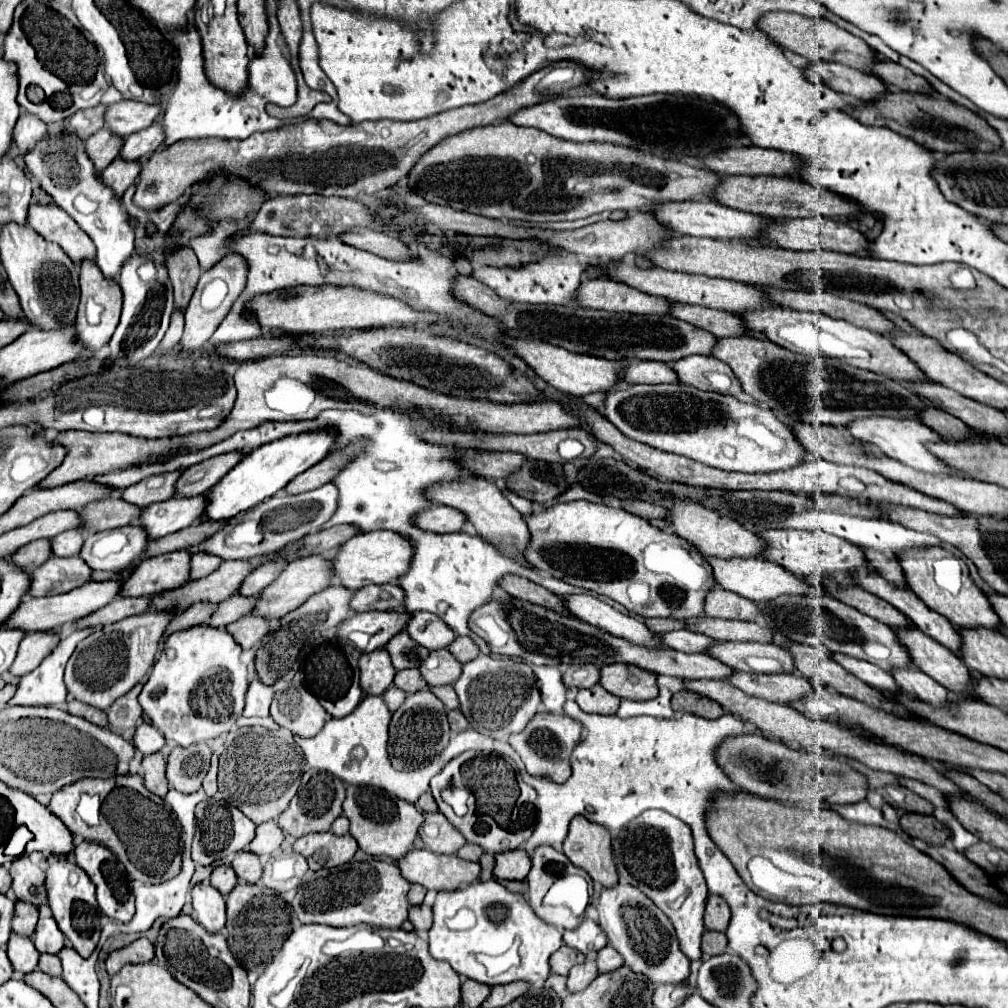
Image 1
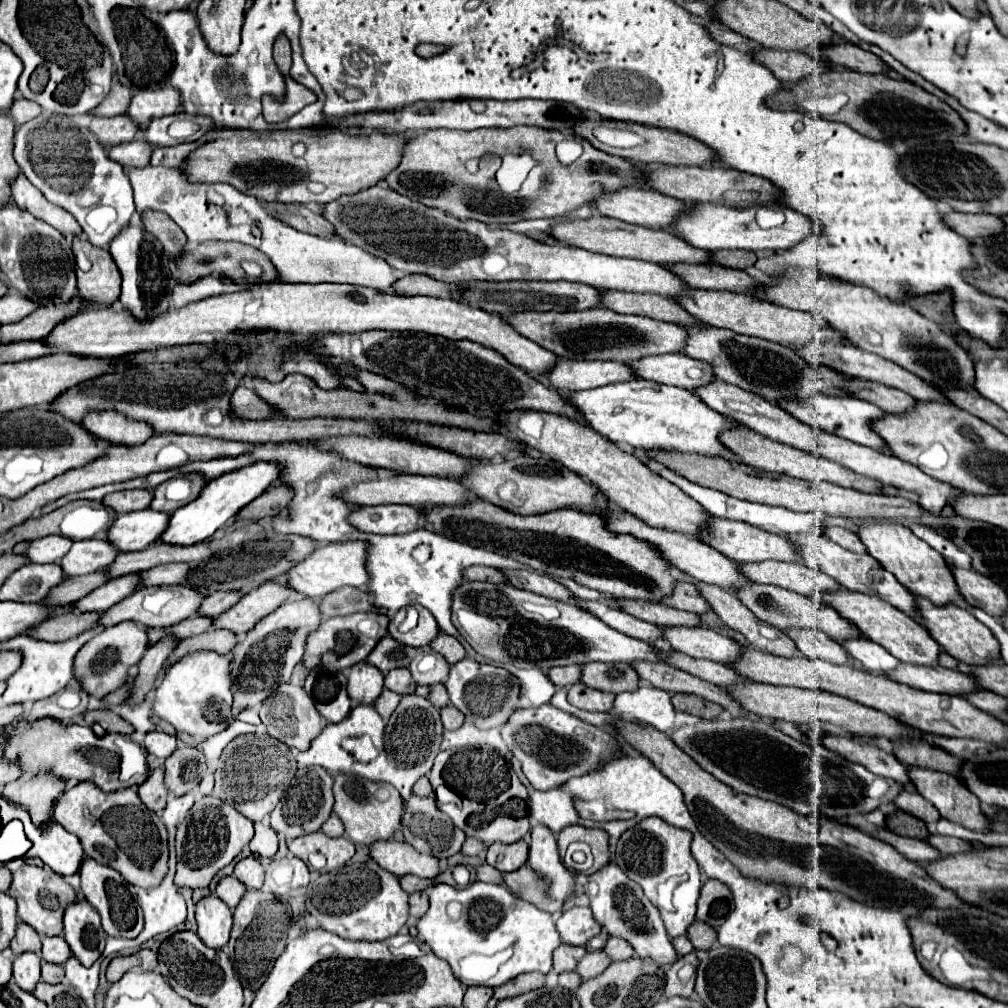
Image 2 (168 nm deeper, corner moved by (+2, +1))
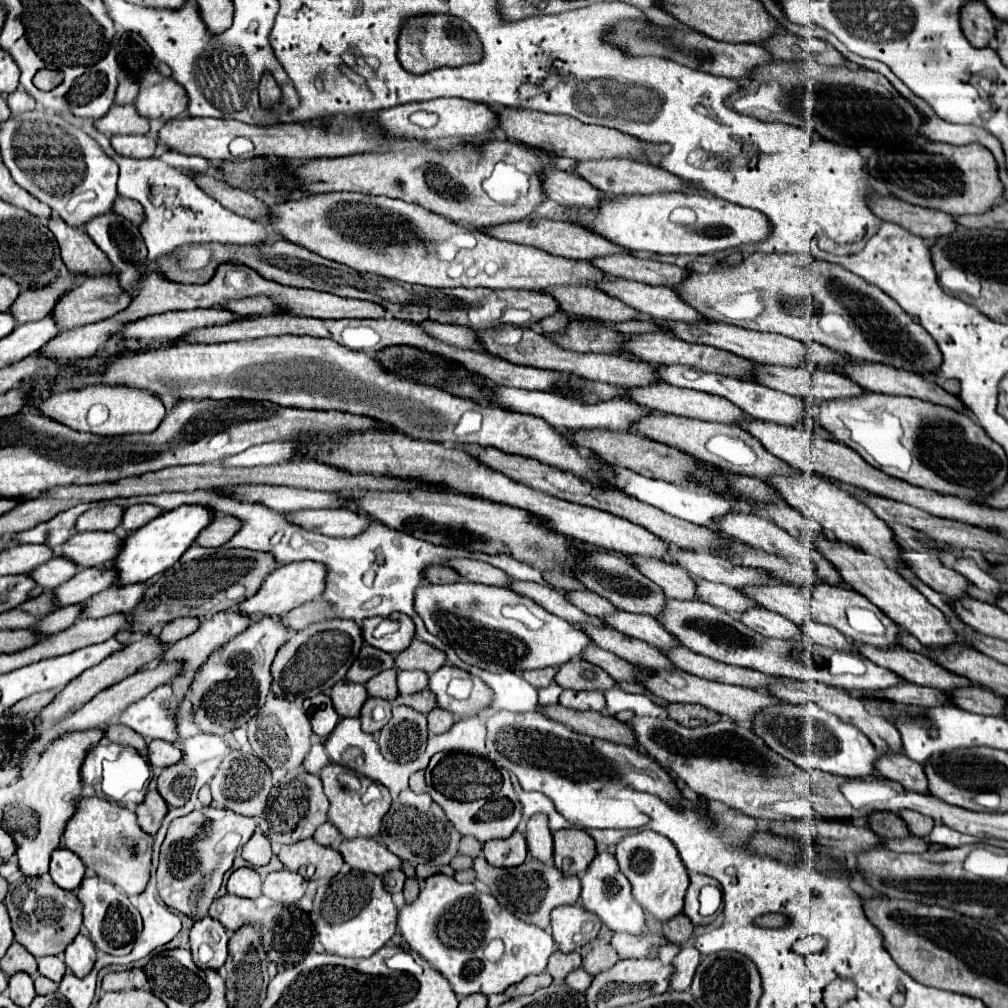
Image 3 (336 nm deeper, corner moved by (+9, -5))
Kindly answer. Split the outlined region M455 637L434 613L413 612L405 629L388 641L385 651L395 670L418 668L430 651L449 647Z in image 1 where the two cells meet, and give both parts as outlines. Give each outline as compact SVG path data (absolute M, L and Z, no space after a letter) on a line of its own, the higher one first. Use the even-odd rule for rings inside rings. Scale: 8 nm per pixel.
M413 612L403 631L429 652L449 647L457 637L440 617L430 612Z
M405 631L394 635L385 646L385 651L390 657L392 666L398 671L418 668L422 659L429 654L429 649L418 645Z

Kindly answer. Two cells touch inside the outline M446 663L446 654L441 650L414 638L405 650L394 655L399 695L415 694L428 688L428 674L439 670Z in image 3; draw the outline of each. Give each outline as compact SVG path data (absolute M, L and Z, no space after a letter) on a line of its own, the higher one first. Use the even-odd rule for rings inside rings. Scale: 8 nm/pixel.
M416 638L408 643L405 650L394 655L394 665L398 671L422 670L426 674L432 674L446 663L446 654Z
M422 670L398 671L396 681L399 695L415 694L428 688L428 674Z

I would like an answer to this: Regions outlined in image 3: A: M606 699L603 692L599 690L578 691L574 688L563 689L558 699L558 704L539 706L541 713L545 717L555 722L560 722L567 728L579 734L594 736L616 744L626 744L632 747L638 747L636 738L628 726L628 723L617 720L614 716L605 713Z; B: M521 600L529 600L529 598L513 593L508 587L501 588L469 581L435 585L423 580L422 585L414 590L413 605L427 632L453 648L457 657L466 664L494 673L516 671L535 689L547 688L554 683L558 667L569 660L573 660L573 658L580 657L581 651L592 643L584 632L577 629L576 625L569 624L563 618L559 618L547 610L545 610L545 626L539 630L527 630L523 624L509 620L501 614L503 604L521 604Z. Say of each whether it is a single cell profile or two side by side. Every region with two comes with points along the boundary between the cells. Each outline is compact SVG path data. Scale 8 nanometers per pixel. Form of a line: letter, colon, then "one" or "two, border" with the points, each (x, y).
A: two, border (558, 703), (574, 709), (591, 709), (604, 712)
B: two, border (557, 667), (548, 666), (525, 669), (521, 674)

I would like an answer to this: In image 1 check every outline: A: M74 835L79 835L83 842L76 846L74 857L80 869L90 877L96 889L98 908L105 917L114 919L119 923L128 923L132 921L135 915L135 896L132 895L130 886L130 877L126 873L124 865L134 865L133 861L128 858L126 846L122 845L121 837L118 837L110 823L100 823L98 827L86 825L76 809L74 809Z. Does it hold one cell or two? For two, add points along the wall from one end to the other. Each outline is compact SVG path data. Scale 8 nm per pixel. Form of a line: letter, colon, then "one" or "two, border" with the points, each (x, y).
A: two, border (83, 841), (103, 844), (124, 864)

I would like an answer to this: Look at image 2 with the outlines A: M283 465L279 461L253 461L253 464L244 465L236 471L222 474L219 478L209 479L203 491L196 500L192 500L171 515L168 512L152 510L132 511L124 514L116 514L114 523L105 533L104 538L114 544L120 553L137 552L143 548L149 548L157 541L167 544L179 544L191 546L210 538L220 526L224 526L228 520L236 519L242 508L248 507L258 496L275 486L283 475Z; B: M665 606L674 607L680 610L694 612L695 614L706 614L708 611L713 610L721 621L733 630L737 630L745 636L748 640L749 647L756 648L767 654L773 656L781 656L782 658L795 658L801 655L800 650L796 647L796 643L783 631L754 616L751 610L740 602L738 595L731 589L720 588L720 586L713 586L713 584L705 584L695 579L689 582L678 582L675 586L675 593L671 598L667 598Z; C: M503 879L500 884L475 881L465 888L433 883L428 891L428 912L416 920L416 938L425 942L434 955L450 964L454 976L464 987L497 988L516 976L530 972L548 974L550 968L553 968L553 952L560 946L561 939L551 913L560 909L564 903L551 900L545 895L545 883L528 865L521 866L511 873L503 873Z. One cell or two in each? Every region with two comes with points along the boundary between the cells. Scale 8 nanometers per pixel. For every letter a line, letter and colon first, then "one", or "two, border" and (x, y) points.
A: two, border (171, 515), (167, 521), (167, 526), (160, 536), (161, 540)
B: two, border (688, 582), (696, 587), (712, 609)
C: two, border (504, 882), (514, 894), (550, 913)

